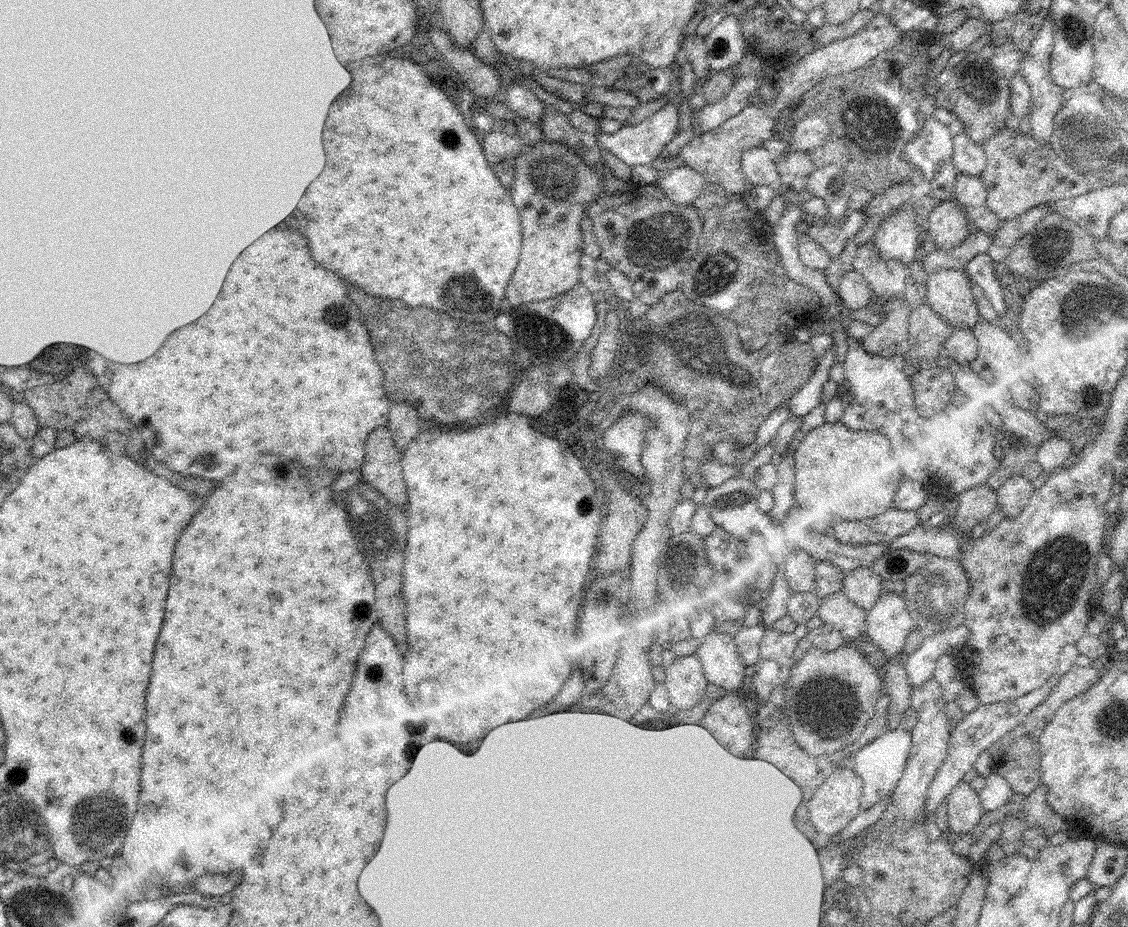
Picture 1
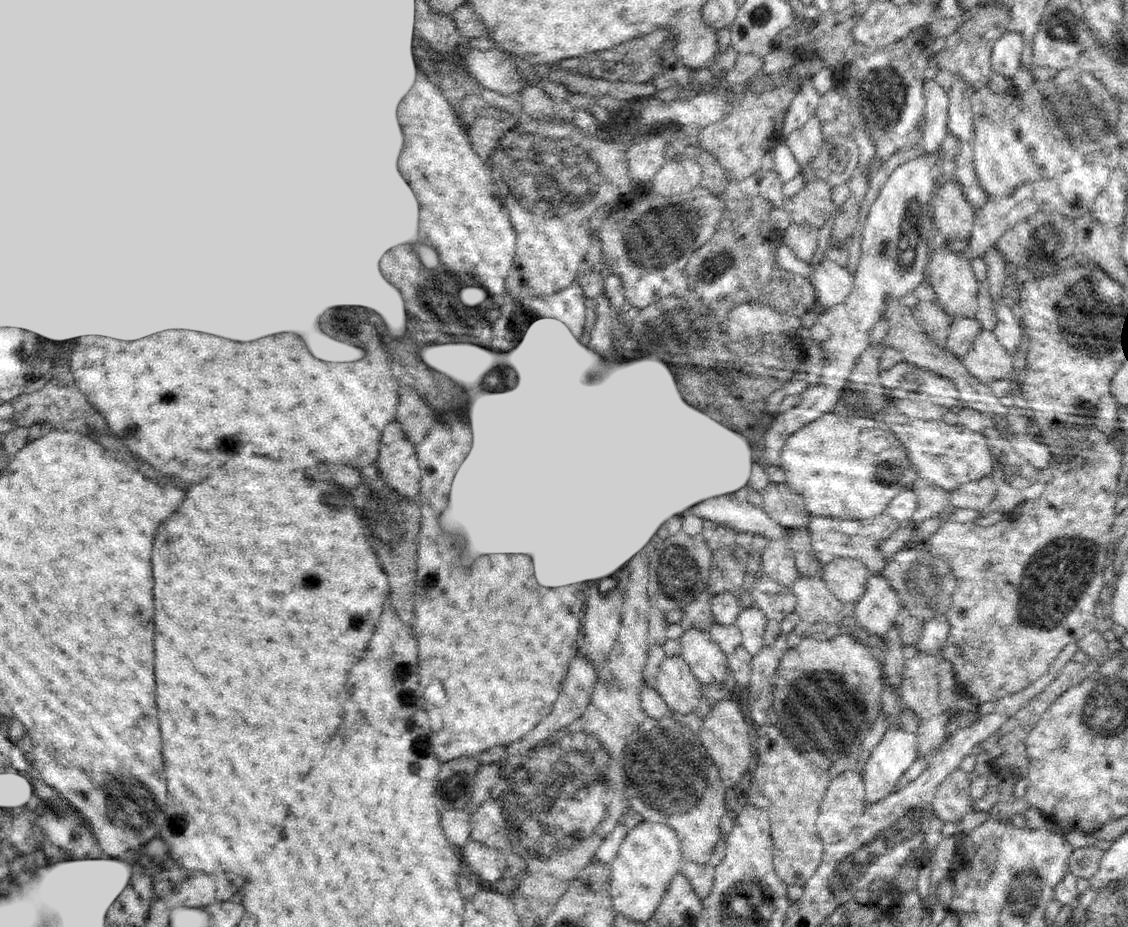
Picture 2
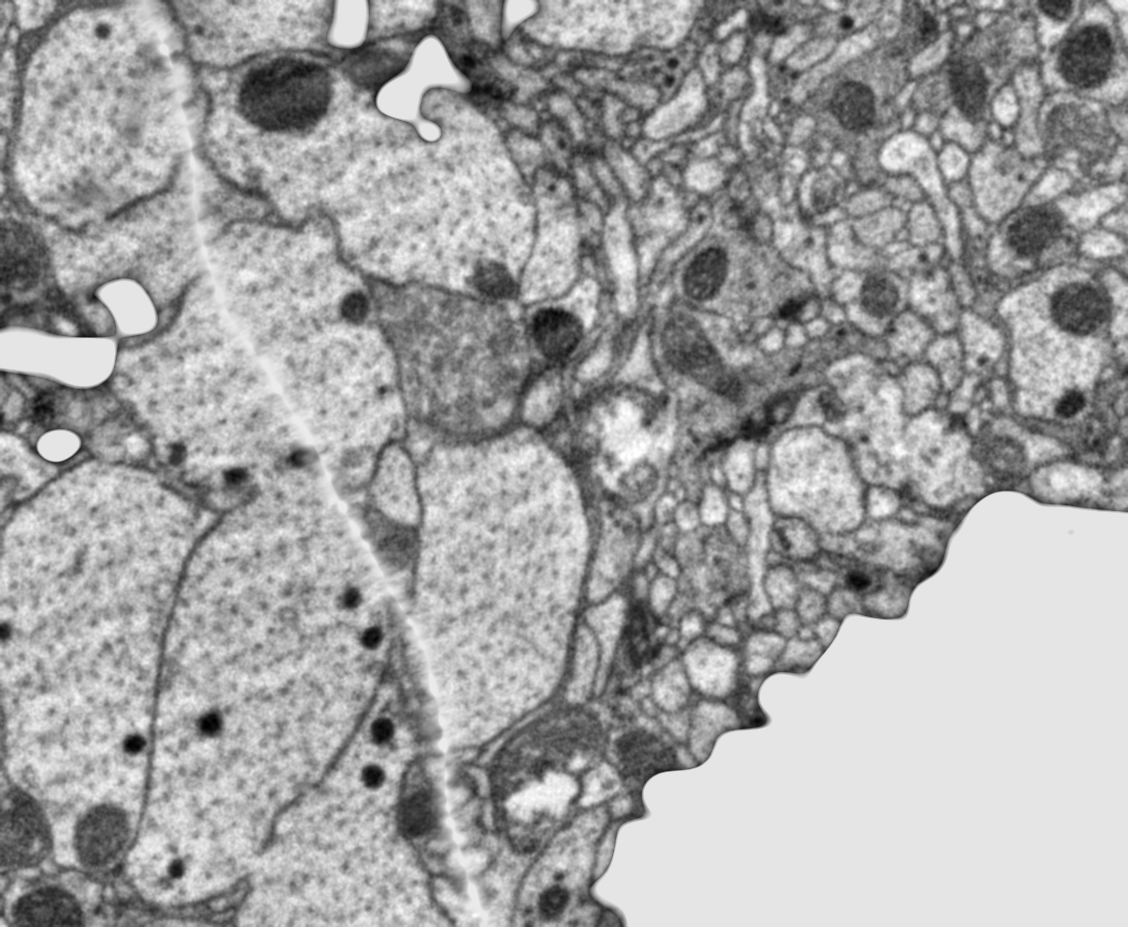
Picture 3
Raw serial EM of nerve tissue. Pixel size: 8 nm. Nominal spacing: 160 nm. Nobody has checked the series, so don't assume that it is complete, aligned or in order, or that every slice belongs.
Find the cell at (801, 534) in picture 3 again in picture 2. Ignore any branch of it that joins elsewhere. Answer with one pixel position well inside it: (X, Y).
(784, 505)

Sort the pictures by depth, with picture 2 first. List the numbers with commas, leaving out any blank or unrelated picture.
2, 1, 3

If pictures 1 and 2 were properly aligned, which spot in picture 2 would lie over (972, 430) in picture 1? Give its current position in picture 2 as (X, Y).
(967, 446)

